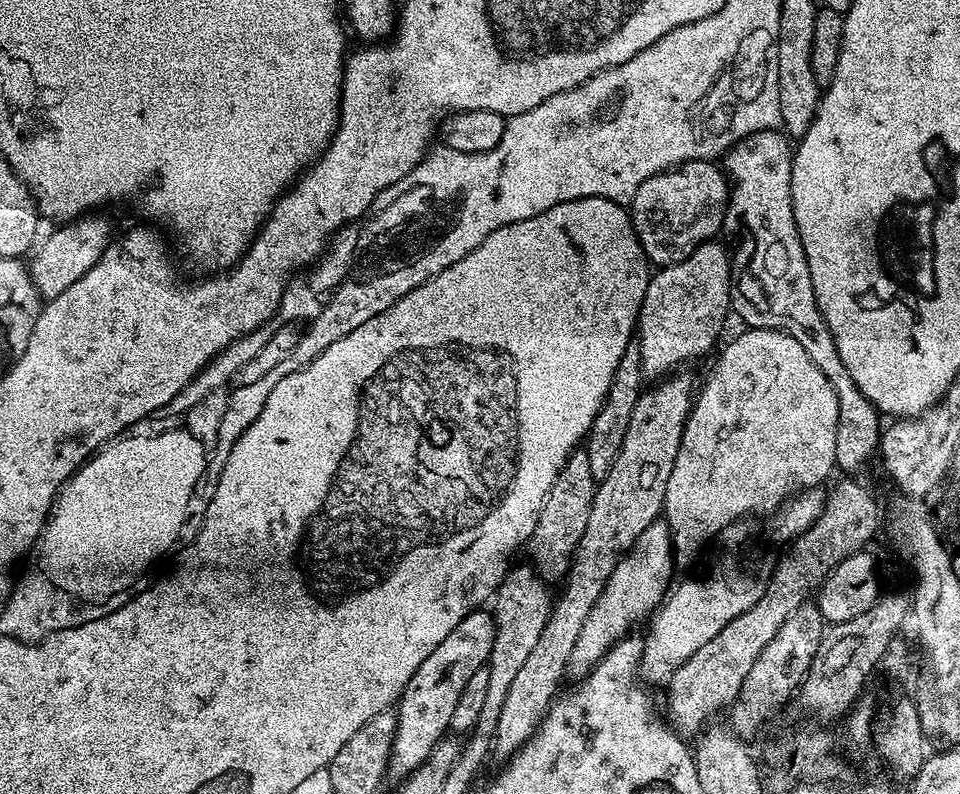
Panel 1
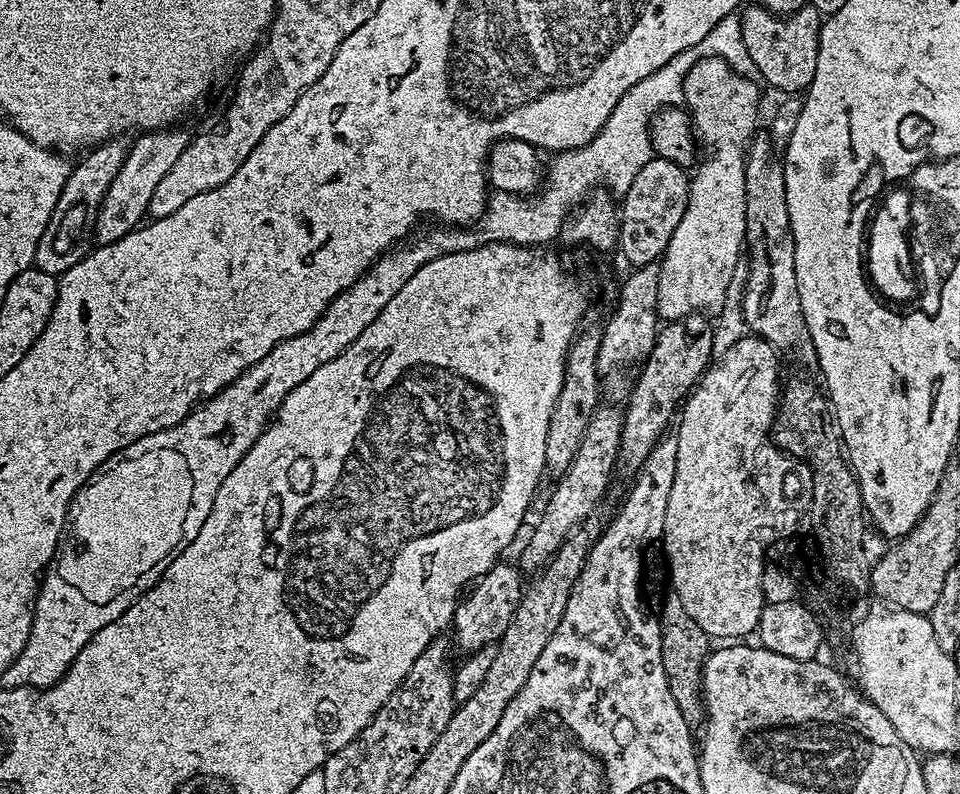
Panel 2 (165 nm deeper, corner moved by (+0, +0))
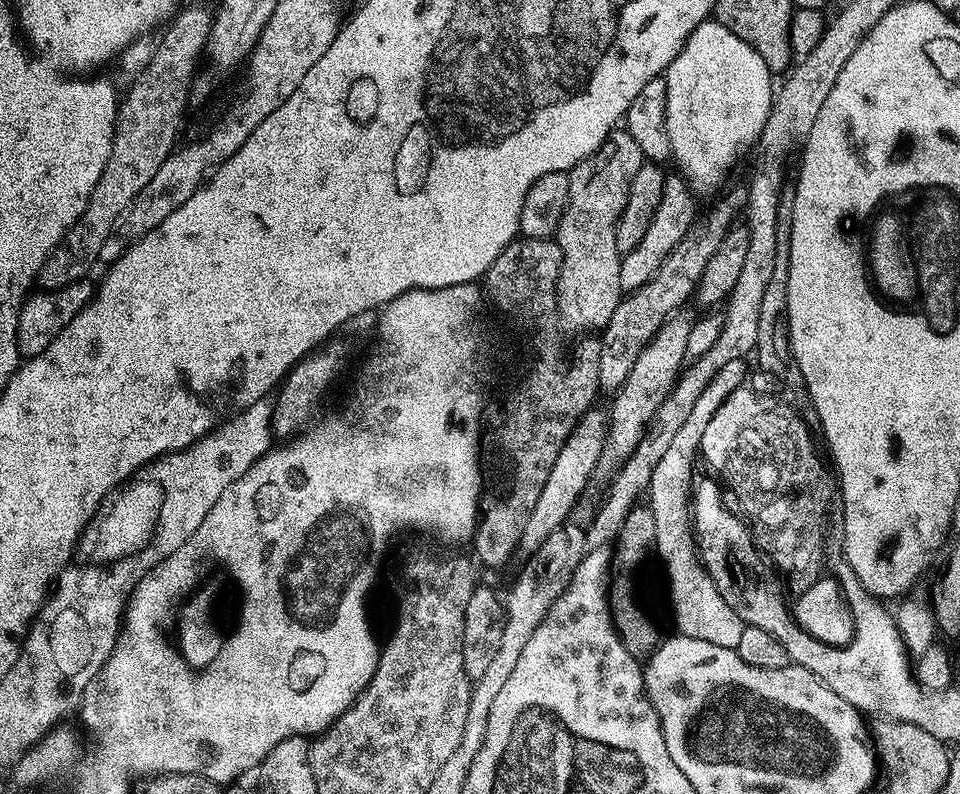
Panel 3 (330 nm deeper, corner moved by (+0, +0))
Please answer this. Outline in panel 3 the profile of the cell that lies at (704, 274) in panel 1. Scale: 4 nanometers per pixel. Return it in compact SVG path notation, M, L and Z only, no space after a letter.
M714 18L703 20L691 34L688 35L688 40L685 41L680 53L675 56L670 62L670 66L666 69L662 76L664 82L664 94L666 98L665 124L666 134L670 138L670 150L672 151L671 159L676 160L679 175L683 176L688 181L693 193L701 194L700 192L715 193L717 189L725 183L724 175L731 170L736 164L736 159L739 158L740 152L744 152L753 147L759 141L762 130L766 126L766 118L772 109L772 97L774 95L774 80L773 73L768 71L766 62L762 62L762 58L749 44L742 42L742 38L738 38L738 34L734 34L730 30L726 30L726 26L722 26Z

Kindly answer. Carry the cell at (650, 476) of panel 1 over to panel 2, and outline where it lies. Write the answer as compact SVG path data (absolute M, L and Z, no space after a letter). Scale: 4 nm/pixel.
M691 312L680 320L669 320L656 333L656 341L650 350L648 359L639 369L640 377L628 396L628 404L624 408L624 425L620 435L620 455L618 468L628 478L635 477L640 471L642 462L650 450L665 435L668 419L677 415L682 401L691 389L700 382L701 376L708 371L714 357L712 347L713 321L707 315Z

